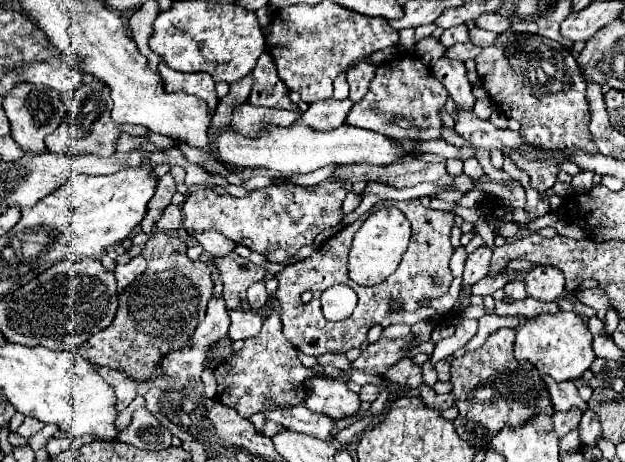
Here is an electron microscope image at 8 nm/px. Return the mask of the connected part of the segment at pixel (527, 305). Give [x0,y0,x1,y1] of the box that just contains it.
[493,297,559,316]

